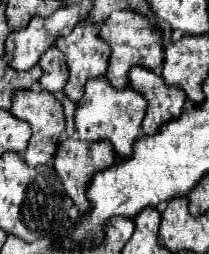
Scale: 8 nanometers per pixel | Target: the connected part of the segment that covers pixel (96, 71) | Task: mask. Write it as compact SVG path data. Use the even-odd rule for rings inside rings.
M78 23L74 31L58 43L54 43L68 61L70 69L70 79L64 87L64 93L72 99L78 101L84 93L84 83L88 77L102 77L108 67L110 59L110 47L100 39L100 27L96 23ZM106 55L106 59L104 59Z

